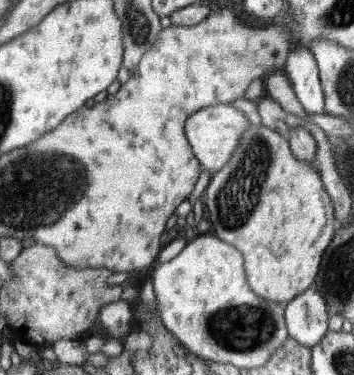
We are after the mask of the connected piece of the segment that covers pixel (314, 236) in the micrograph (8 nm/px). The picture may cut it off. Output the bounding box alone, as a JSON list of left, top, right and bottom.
[205,123,336,305]

